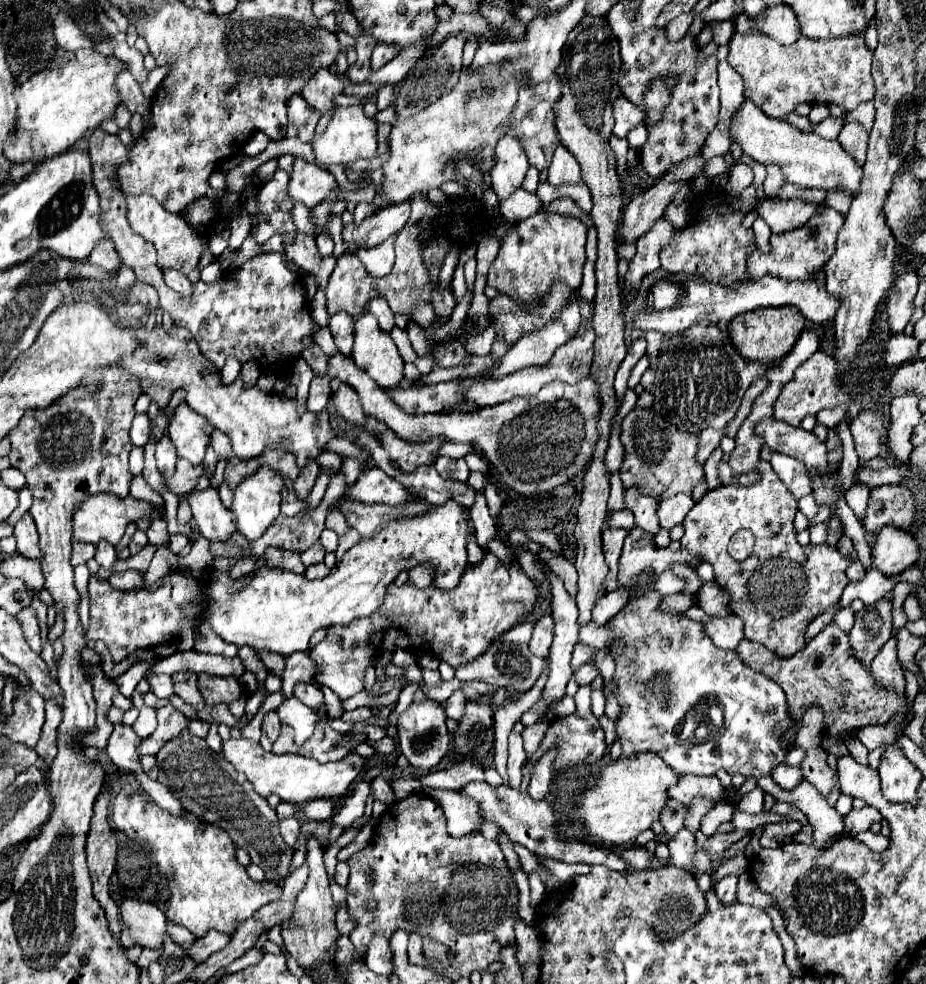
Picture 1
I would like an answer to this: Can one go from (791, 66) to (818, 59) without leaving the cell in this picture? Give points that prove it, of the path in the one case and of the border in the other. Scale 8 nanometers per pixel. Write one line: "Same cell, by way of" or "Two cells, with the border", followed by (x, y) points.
Same cell, by way of (805, 63)

